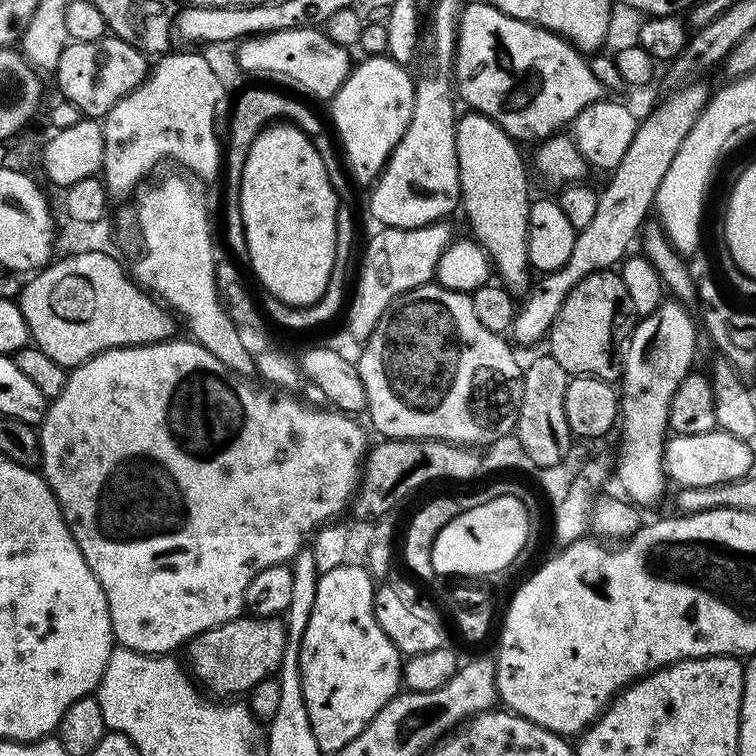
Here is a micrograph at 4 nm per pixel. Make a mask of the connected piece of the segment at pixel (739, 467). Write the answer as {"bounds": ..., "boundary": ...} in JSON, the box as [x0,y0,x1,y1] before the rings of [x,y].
{"bounds":[664,430,753,488],"boundary":[[[713,430],[706,434],[686,434],[685,436],[673,435],[664,441],[664,470],[669,481],[672,480],[680,488],[705,488],[706,486],[718,486],[726,482],[741,480],[753,471],[752,447],[749,441],[742,438],[734,438],[734,434]]]}

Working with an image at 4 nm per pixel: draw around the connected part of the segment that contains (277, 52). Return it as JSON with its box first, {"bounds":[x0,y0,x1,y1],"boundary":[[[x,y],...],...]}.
{"bounds":[236,27,354,98],"boundary":[[[319,27],[284,29],[248,38],[239,45],[236,60],[244,72],[277,72],[297,80],[308,92],[331,98],[348,77],[354,60],[348,57],[349,49],[336,45]]]}

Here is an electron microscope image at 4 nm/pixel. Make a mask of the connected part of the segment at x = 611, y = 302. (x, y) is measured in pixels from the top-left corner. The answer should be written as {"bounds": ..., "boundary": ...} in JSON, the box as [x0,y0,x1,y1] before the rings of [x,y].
{"bounds":[546,270,638,382],"boundary":[[[607,270],[590,274],[582,278],[580,282],[568,294],[558,310],[552,326],[546,335],[547,355],[562,366],[562,370],[568,372],[569,377],[593,376],[599,380],[616,382],[621,379],[624,371],[624,354],[628,346],[628,340],[636,328],[638,317],[634,310],[634,302],[630,302],[630,294],[626,291],[626,282],[622,282],[619,271]]]}

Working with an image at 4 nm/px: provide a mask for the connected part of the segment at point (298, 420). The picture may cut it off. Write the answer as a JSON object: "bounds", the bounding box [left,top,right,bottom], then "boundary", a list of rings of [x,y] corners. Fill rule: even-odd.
{"bounds":[38,338,370,656],"boundary":[[[191,338],[180,339],[164,340],[160,344],[139,344],[133,348],[107,348],[105,352],[100,352],[97,356],[92,356],[86,362],[82,362],[78,367],[69,371],[66,390],[62,390],[62,394],[58,394],[58,398],[49,403],[48,411],[44,413],[44,419],[38,425],[40,449],[42,450],[42,458],[40,459],[42,475],[48,481],[48,485],[52,488],[52,493],[55,494],[56,500],[60,504],[64,520],[70,526],[70,534],[74,534],[74,542],[78,542],[78,550],[82,550],[82,558],[86,558],[86,566],[90,566],[90,570],[94,570],[94,578],[98,578],[98,582],[106,594],[115,643],[119,647],[129,648],[135,652],[145,652],[148,656],[163,656],[175,653],[177,651],[175,648],[178,648],[178,650],[183,649],[189,640],[194,639],[196,635],[202,634],[206,629],[222,626],[224,623],[236,618],[238,610],[244,608],[246,586],[250,586],[250,581],[254,579],[254,574],[266,570],[266,566],[288,564],[295,560],[300,549],[305,547],[306,541],[317,529],[329,523],[333,518],[339,517],[336,515],[343,508],[345,511],[349,507],[360,482],[364,457],[370,447],[370,440],[364,437],[363,426],[356,421],[359,419],[343,412],[335,411],[328,406],[313,406],[300,400],[299,404],[295,400],[296,396],[292,394],[276,394],[278,396],[272,397],[270,394],[272,392],[267,387],[255,388],[251,384],[253,381],[249,377],[239,376],[234,370],[230,370],[225,364],[218,362],[218,358],[214,358],[214,354],[210,354],[210,350],[206,350],[195,340]]]}

